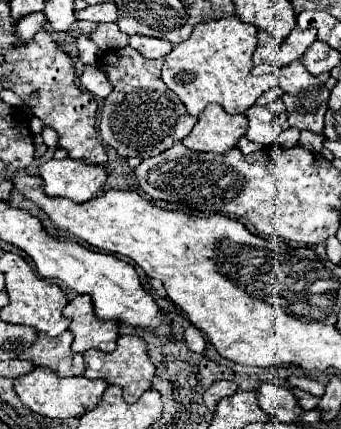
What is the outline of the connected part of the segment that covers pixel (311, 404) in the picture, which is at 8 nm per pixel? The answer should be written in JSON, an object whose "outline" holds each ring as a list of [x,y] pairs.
{"outline":[[[293,388],[293,394],[295,394],[295,398],[297,398],[297,402],[299,402],[299,406],[301,406],[303,410],[313,410],[313,408],[317,408],[317,404],[319,404],[319,398],[317,398],[317,396],[313,396],[313,394],[309,394],[309,392],[303,392],[303,390],[299,390],[299,388]]]}

